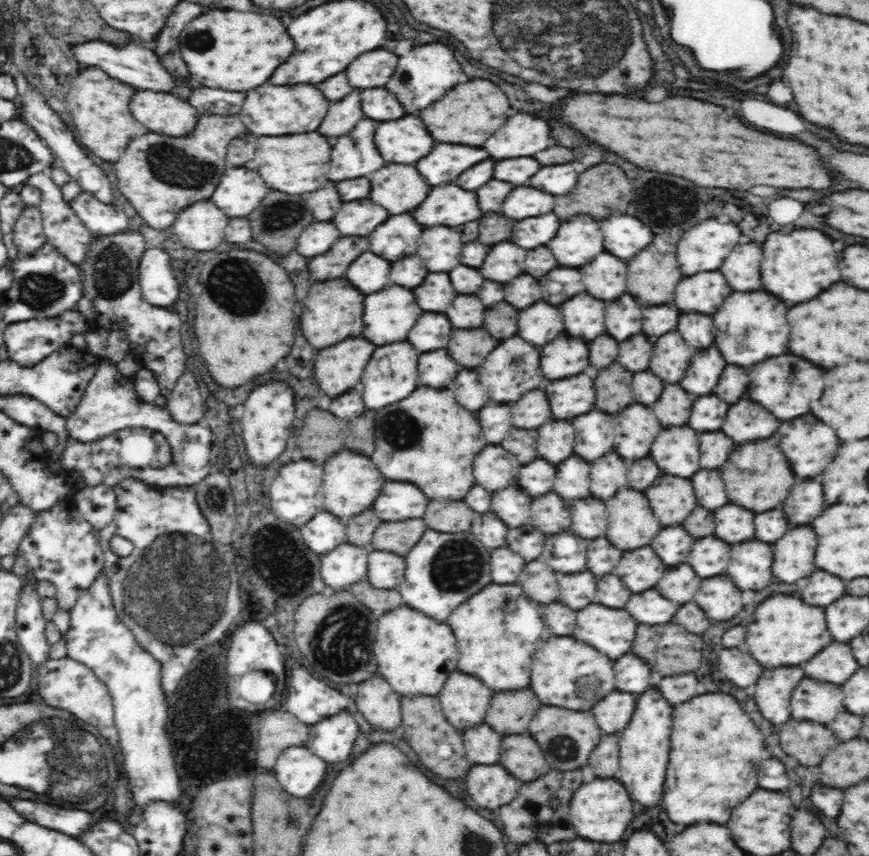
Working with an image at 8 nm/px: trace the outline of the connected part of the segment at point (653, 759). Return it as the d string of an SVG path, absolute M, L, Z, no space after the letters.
M650 688L638 698L634 714L628 728L620 732L620 782L626 786L632 800L654 808L662 800L666 764L670 752L670 730L672 730L672 708L660 696L658 690Z

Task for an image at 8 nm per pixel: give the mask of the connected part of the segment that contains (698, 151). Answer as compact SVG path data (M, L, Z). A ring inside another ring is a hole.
M578 94L574 98L564 98L552 108L552 112L564 124L572 126L606 150L620 154L624 160L644 170L682 176L698 186L748 190L750 186L764 184L776 188L818 190L828 188L834 182L828 170L822 168L820 156L814 148L798 144L798 140L780 140L756 132L744 126L738 118L730 116L726 108L694 98L672 96L652 108L646 100Z

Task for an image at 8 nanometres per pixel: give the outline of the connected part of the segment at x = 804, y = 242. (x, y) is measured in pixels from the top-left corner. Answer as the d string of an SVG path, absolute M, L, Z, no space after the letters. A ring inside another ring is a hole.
M796 230L790 236L782 236L782 234L774 232L764 242L762 250L764 250L762 284L770 294L778 296L780 300L786 300L792 304L804 302L804 300L818 296L822 290L830 288L834 282L840 280L838 260L828 260L834 256L832 242L818 230L804 230L804 232ZM822 258L826 258L826 260L822 260Z

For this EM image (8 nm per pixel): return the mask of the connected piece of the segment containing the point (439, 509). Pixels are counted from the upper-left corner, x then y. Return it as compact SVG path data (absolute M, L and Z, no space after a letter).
M430 500L424 512L424 522L436 532L466 532L474 520L476 512L470 510L462 500Z

